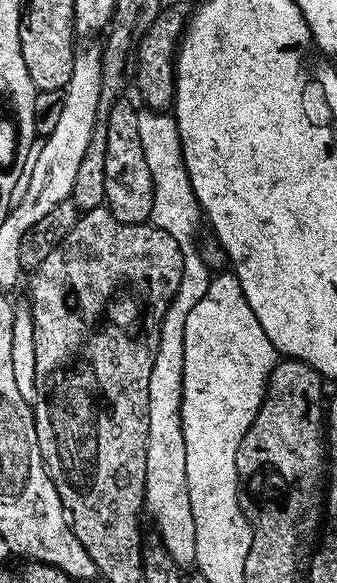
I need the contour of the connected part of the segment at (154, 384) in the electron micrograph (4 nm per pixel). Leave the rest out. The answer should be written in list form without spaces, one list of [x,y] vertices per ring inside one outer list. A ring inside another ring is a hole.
[[[141,109],[138,113],[138,133],[142,140],[142,152],[150,168],[150,180],[154,192],[151,225],[164,230],[178,240],[184,257],[179,292],[168,305],[166,316],[160,322],[160,343],[150,372],[148,389],[148,443],[146,444],[146,480],[144,481],[144,505],[146,514],[152,517],[160,533],[158,542],[164,546],[177,566],[191,567],[196,560],[194,540],[194,512],[190,512],[190,492],[186,484],[186,440],[182,436],[182,372],[184,371],[184,329],[186,316],[202,296],[206,296],[210,273],[209,263],[203,253],[192,243],[196,221],[201,221],[202,211],[190,184],[190,176],[184,167],[182,140],[178,136],[175,117],[171,113]]]

